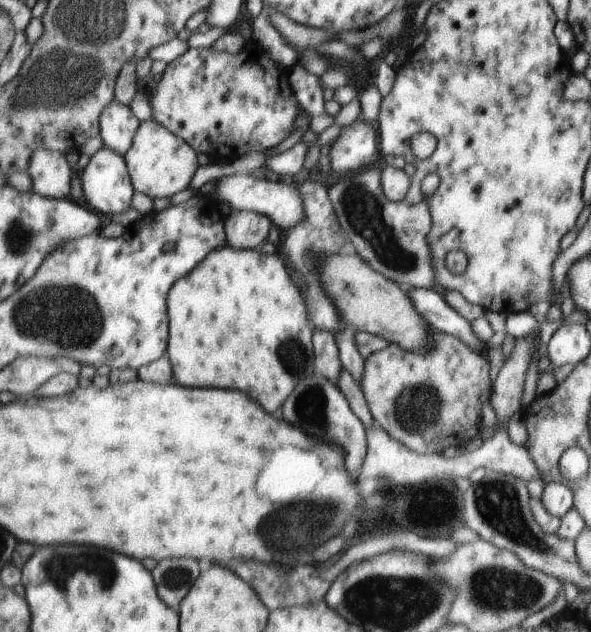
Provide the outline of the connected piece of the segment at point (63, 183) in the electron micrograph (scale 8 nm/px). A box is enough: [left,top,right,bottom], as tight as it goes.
[28,147,74,199]

